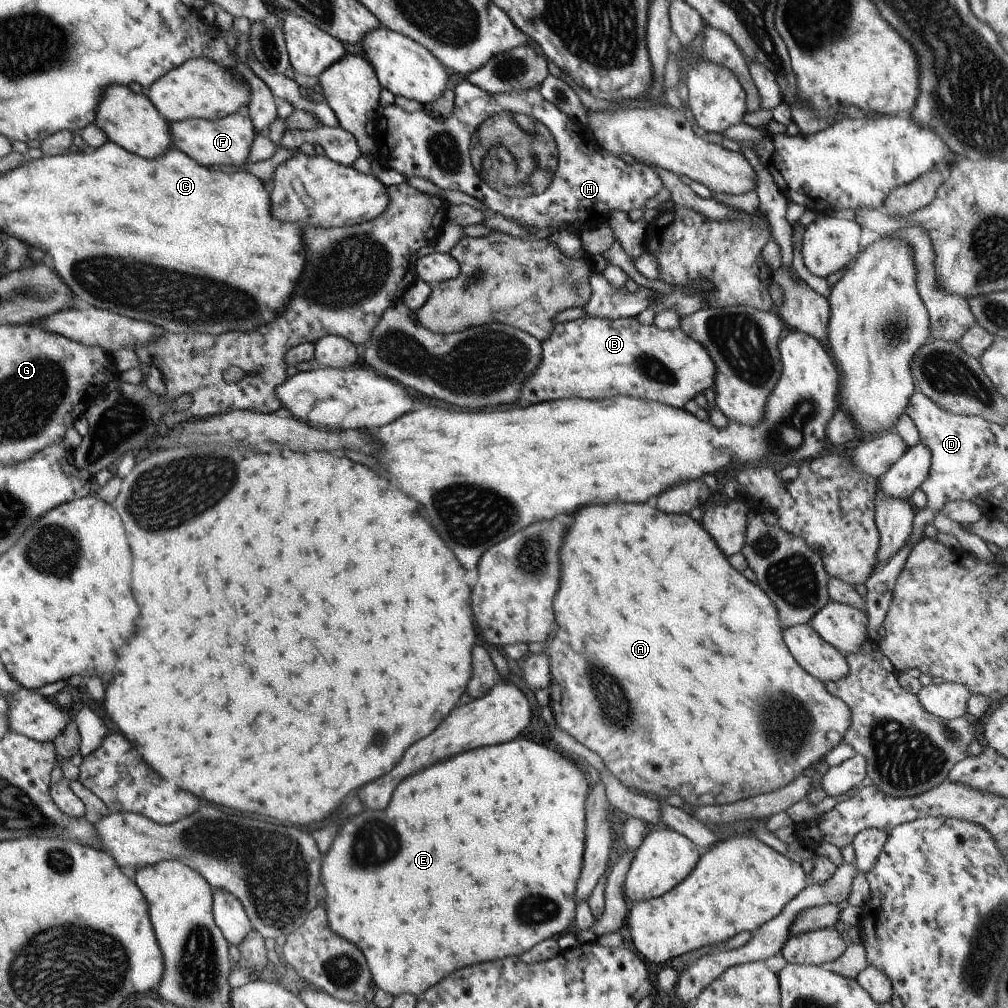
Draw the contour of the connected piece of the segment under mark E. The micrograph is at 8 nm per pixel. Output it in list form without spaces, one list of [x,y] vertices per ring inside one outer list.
[[[514,738],[513,740],[475,748],[463,754],[457,754],[445,762],[433,764],[427,770],[413,774],[401,784],[401,790],[395,788],[387,810],[383,812],[361,812],[353,816],[332,840],[326,851],[329,856],[329,872],[339,872],[339,862],[353,858],[361,866],[345,868],[345,880],[367,880],[367,882],[329,882],[329,874],[325,874],[325,862],[321,868],[320,882],[325,892],[323,898],[326,908],[326,919],[329,928],[343,938],[353,940],[353,944],[364,954],[370,970],[371,985],[374,989],[383,989],[391,996],[409,993],[417,996],[431,984],[438,983],[443,976],[451,974],[461,966],[471,966],[477,962],[499,960],[499,958],[518,957],[538,942],[551,939],[551,936],[569,930],[574,922],[575,885],[582,865],[582,854],[585,840],[585,815],[587,788],[591,785],[589,778],[579,768],[579,761],[567,760],[559,752],[547,748],[541,743]]]

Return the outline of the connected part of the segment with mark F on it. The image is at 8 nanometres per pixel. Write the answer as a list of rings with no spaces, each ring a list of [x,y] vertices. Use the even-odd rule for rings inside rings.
[[[238,112],[222,119],[185,119],[169,121],[168,131],[171,146],[186,154],[198,165],[207,166],[241,166],[247,158],[253,137],[253,126],[249,117]]]

